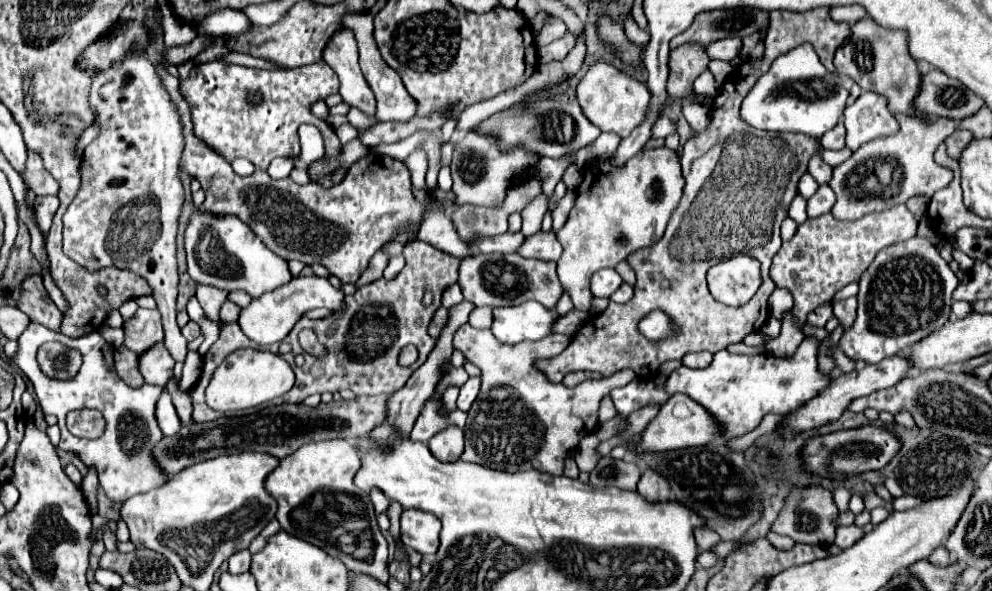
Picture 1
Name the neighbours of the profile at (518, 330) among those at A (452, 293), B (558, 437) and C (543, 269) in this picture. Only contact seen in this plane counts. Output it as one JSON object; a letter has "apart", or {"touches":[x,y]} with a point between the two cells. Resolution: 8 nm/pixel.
{"A":"apart","B":{"touches":[518,342]},"C":{"touches":[522,303]}}

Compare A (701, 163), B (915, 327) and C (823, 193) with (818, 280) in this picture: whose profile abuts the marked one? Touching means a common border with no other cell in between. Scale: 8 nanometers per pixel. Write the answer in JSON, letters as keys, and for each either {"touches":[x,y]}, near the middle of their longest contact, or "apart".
{"A":{"touches":[770,265]},"B":{"touches":[880,250]},"C":{"touches":[818,216]}}

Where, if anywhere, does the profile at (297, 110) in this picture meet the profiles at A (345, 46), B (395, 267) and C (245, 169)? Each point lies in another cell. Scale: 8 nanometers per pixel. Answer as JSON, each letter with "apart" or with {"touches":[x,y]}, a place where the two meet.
{"A":{"touches":[334,71]},"B":"apart","C":{"touches":[247,158]}}

